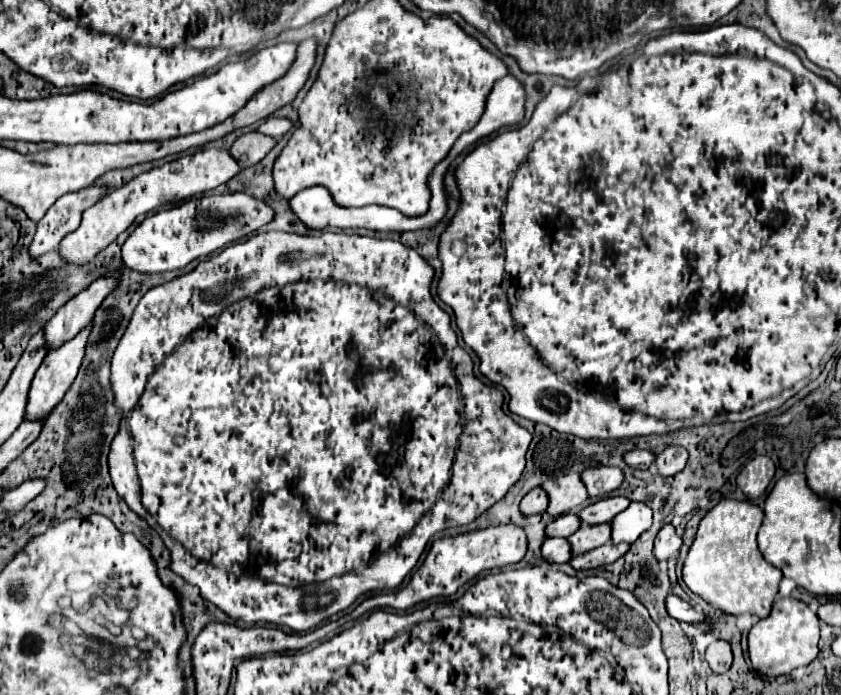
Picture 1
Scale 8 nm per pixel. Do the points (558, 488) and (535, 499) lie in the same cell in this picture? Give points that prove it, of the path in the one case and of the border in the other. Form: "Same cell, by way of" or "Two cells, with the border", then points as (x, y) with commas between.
Two cells, with the border (541, 486), (545, 490), (545, 493), (548, 493), (549, 498), (549, 506), (546, 510), (546, 513)

